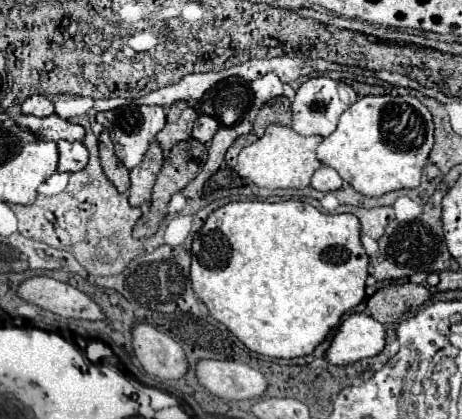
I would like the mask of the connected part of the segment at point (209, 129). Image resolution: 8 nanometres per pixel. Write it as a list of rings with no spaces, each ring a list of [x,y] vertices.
[[[198,116],[198,120],[194,122],[194,130],[192,136],[200,142],[208,142],[218,130],[218,120],[212,116]]]

